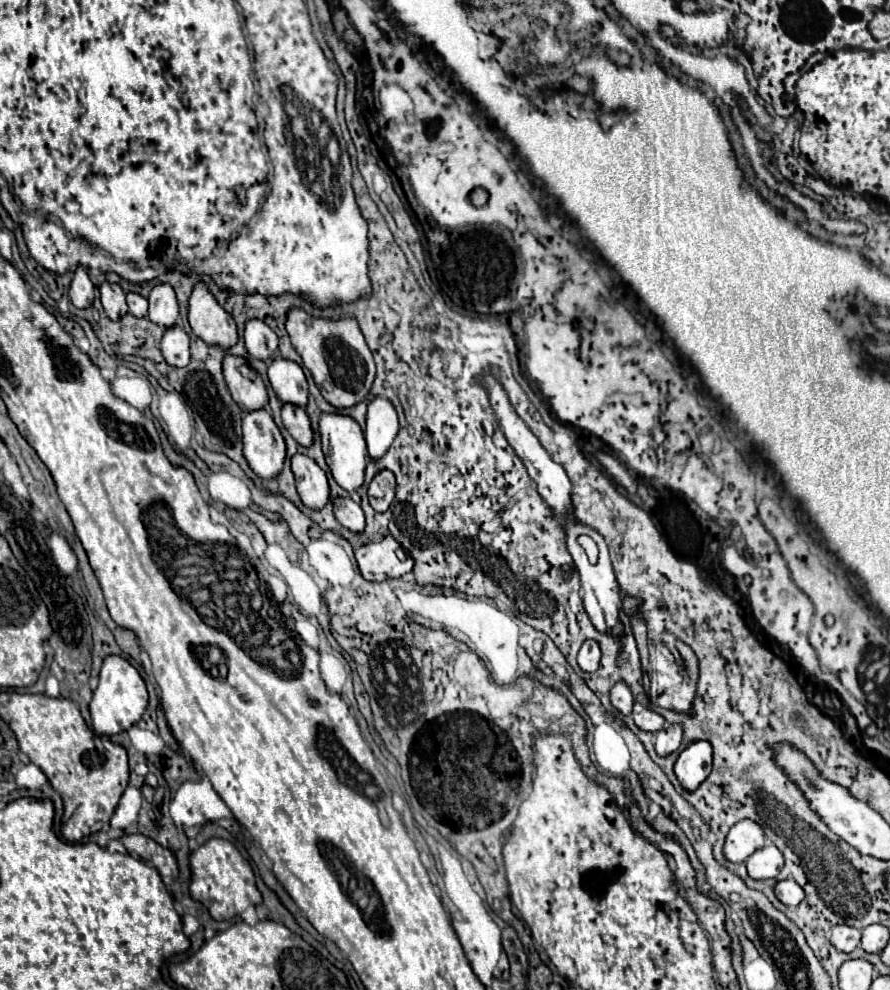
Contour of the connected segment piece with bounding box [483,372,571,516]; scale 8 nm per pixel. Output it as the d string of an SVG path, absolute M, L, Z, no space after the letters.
M487 372L485 378L483 378L483 382L485 382L485 388L489 390L491 406L493 406L495 414L497 414L497 418L499 418L499 424L501 424L501 430L503 430L505 438L507 438L509 444L515 448L517 456L523 460L529 476L537 482L539 494L541 494L543 500L555 510L555 514L563 514L563 516L565 516L567 510L571 508L571 482L569 482L565 470L551 460L551 456L543 450L543 446L539 444L539 440L535 438L535 434L533 434L533 432L527 428L527 424L517 416L517 412L513 410L513 406L511 406L509 400L507 400L507 394L505 394L505 390L501 388L499 380L497 380L491 372Z

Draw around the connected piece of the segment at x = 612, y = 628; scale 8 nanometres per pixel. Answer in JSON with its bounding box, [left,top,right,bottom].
[565,516,623,638]

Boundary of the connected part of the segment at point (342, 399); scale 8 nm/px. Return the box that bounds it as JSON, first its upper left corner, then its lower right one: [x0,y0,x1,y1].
[287,308,375,410]

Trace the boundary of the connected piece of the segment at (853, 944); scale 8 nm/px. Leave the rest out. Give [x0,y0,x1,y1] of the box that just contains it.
[831,924,861,952]

